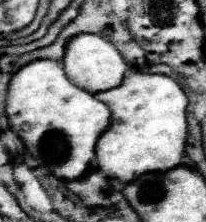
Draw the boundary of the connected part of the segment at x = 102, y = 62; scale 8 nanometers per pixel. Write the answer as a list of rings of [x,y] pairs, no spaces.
[[[85,34],[85,36],[73,36],[73,40],[67,42],[65,54],[63,54],[63,68],[65,68],[67,78],[73,84],[77,84],[79,88],[91,94],[97,94],[97,92],[119,86],[129,66],[125,64],[119,50],[107,38],[97,36],[97,34]]]

